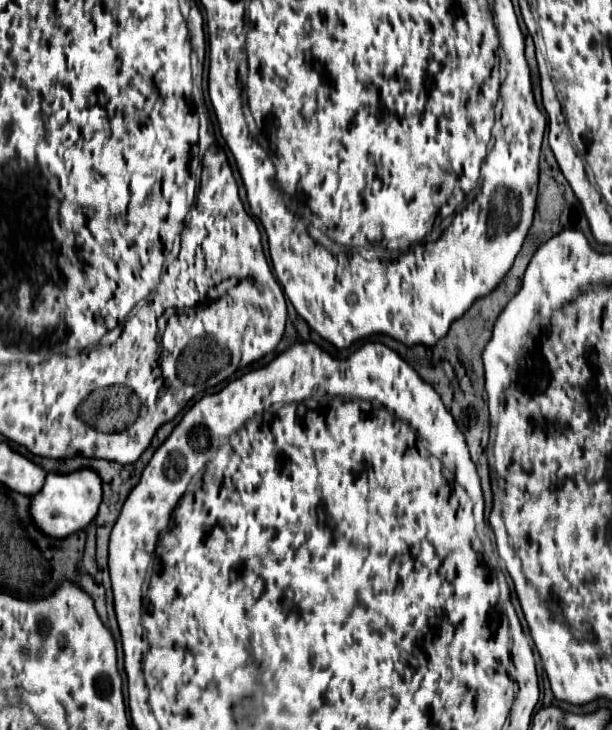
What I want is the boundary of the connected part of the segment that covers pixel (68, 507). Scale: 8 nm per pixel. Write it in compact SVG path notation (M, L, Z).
M83 469L83 471L73 471L67 475L49 473L43 489L31 497L29 513L41 533L55 539L65 539L71 533L85 529L95 519L99 503L101 503L101 483L95 471Z

